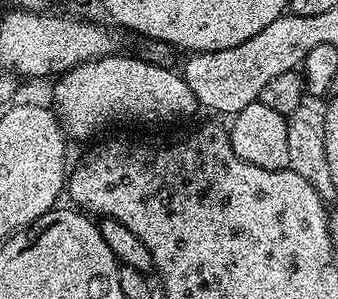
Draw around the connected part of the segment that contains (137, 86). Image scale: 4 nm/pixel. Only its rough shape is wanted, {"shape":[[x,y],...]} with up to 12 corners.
{"shape":[[121,52],[54,84],[70,140],[200,110],[177,69]]}

